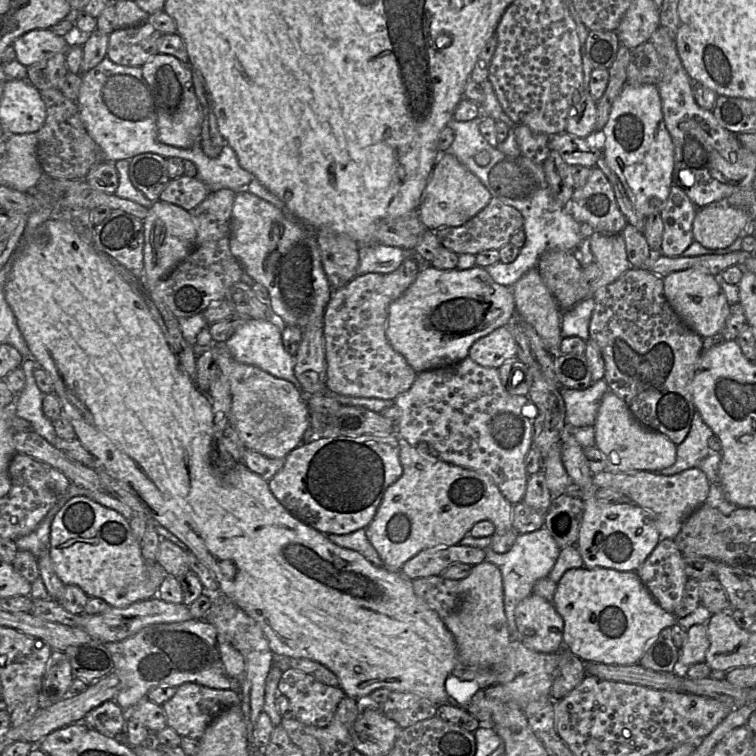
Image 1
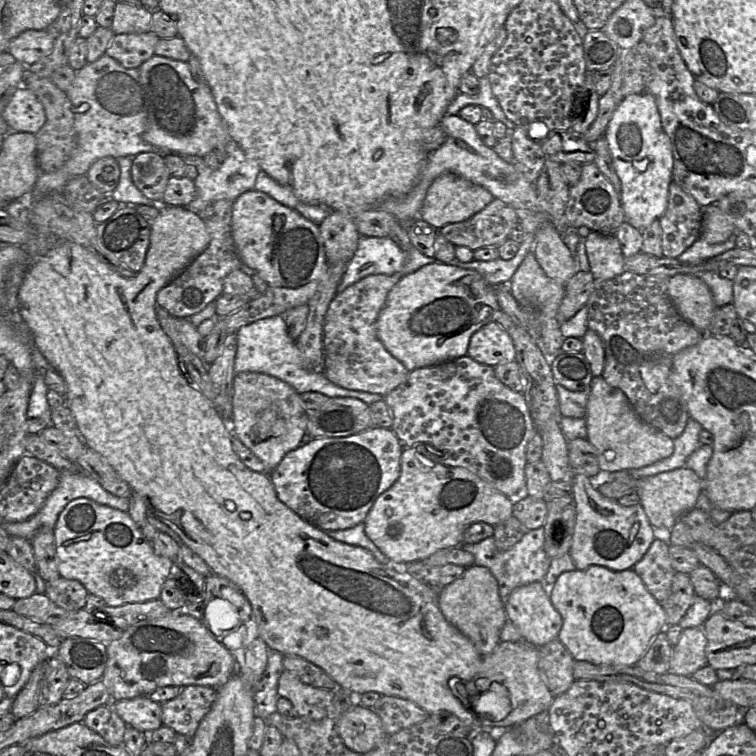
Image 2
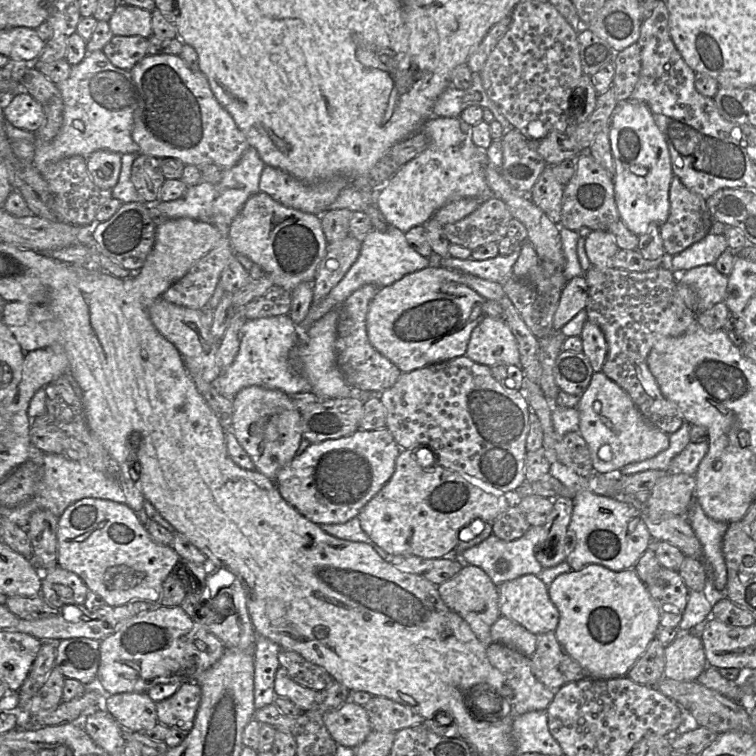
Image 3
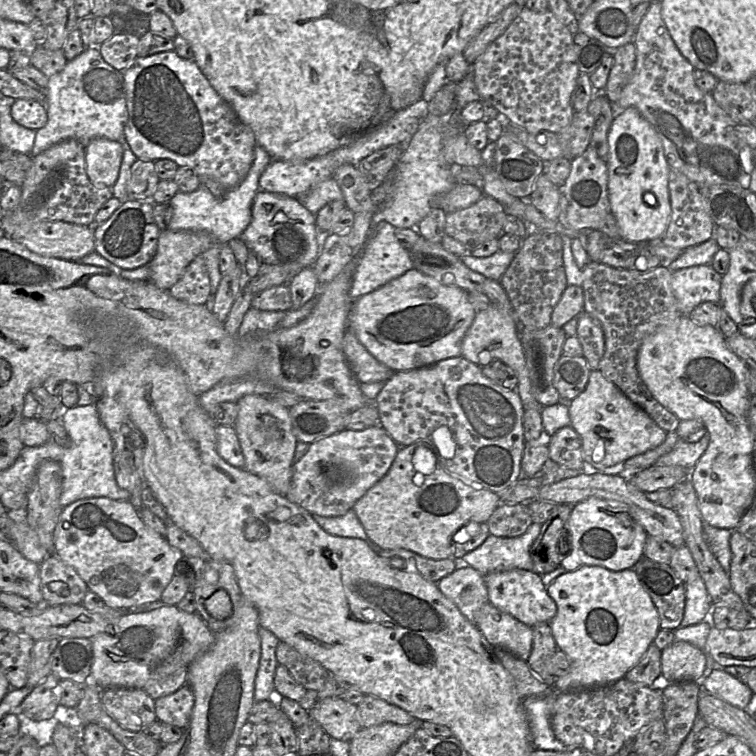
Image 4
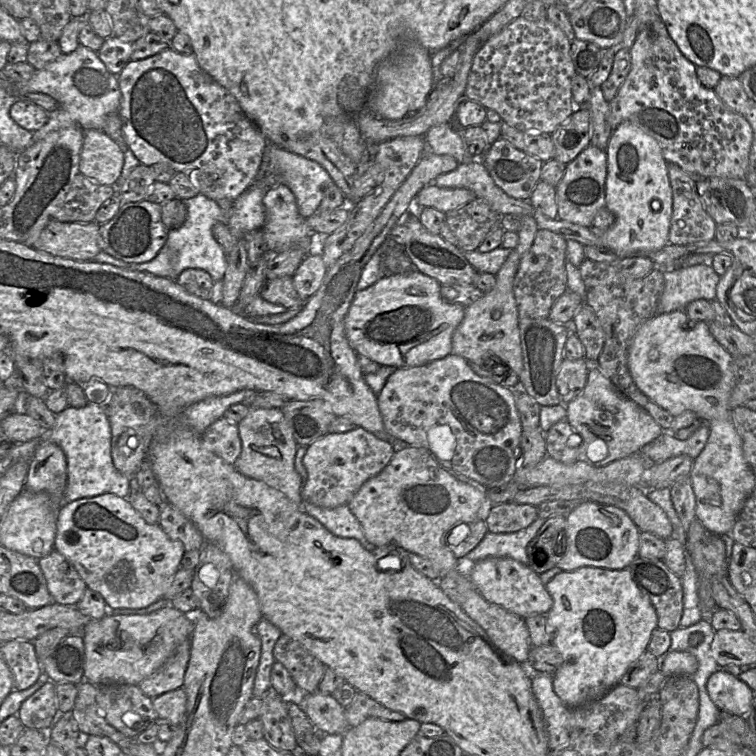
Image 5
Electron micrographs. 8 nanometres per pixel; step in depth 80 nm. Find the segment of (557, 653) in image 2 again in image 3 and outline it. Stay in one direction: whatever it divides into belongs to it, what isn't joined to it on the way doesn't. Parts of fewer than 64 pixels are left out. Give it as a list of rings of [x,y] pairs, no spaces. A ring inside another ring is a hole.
[[[550,631],[537,636],[537,649],[531,657],[532,671],[546,688],[556,694],[566,684],[560,670],[566,653],[557,640],[555,632]]]

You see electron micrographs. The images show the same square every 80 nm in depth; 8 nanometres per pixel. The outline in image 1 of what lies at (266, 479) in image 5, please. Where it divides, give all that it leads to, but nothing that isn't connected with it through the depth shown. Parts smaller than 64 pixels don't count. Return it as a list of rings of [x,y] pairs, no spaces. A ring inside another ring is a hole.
[[[226,342],[214,343],[214,345],[217,345],[217,359],[220,372],[227,378],[230,385],[234,424],[243,445],[246,449],[266,457],[285,459],[287,454],[297,448],[310,432],[310,410],[301,388],[297,388],[287,380],[274,377],[256,366],[237,362],[226,348]]]

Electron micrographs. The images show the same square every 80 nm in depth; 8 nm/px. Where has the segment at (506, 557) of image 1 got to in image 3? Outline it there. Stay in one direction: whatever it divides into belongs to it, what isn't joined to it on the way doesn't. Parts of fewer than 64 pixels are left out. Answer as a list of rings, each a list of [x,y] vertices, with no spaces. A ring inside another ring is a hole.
[[[531,526],[520,538],[512,541],[505,541],[493,533],[479,544],[463,551],[462,559],[469,565],[478,566],[491,578],[498,587],[501,583],[513,580],[522,575],[540,575],[543,567],[536,559],[534,548],[542,537],[543,526]]]

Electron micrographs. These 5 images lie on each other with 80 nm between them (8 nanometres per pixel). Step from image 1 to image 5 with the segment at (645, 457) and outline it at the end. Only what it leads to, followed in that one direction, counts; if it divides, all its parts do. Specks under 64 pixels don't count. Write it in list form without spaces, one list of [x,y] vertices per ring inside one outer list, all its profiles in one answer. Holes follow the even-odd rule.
[[[591,364],[590,365],[590,370],[589,370],[589,373],[588,373],[587,383],[586,383],[583,391],[578,396],[576,396],[573,400],[571,400],[570,402],[568,402],[568,403],[562,402],[562,403],[566,404],[567,421],[572,426],[572,428],[575,430],[575,432],[578,433],[582,437],[582,443],[579,446],[579,450],[578,450],[578,460],[583,461],[583,462],[587,462],[591,466],[595,466],[595,467],[605,466],[605,465],[607,465],[607,464],[609,464],[609,463],[611,463],[611,462],[613,462],[615,460],[627,457],[627,456],[632,455],[634,453],[641,453],[641,449],[646,444],[648,444],[648,443],[652,442],[653,440],[655,440],[663,432],[663,429],[658,425],[658,423],[654,420],[654,418],[642,406],[640,406],[639,404],[637,404],[633,400],[629,399],[627,396],[625,396],[612,383],[612,381],[603,374],[603,372],[599,368],[599,366],[597,366],[597,364]],[[596,439],[601,439],[601,440],[603,440],[605,442],[605,444],[607,446],[607,452],[606,452],[606,456],[603,459],[601,459],[601,461],[592,462],[592,461],[589,460],[589,458],[587,456],[587,447],[588,447],[589,443],[591,443],[592,441],[594,441]]]

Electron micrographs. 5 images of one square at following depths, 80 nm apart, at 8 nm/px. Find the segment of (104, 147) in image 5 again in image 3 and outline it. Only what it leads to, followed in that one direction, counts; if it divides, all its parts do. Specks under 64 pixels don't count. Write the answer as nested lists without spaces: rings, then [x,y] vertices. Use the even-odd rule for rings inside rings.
[[[107,150],[93,152],[86,160],[93,183],[101,189],[112,190],[118,183],[122,155]]]

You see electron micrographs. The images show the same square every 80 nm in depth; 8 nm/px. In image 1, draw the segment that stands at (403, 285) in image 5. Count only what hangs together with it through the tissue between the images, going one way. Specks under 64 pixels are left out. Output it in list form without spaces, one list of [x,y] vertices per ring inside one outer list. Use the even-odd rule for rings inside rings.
[[[425,265],[407,290],[391,303],[386,337],[419,373],[462,361],[476,340],[507,325],[515,314],[512,288],[496,283],[484,267],[440,270]]]

